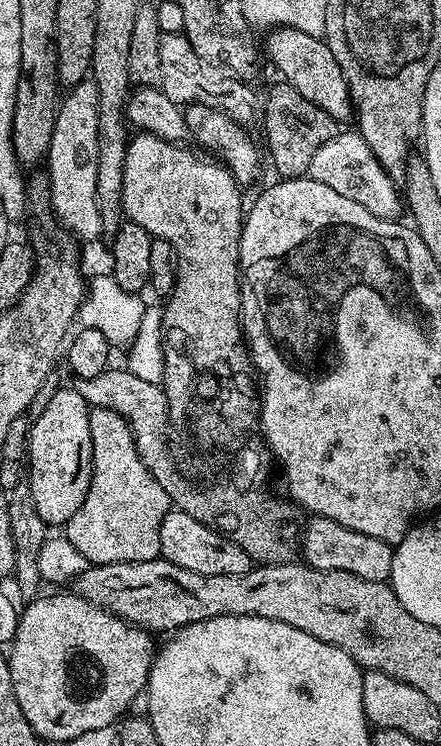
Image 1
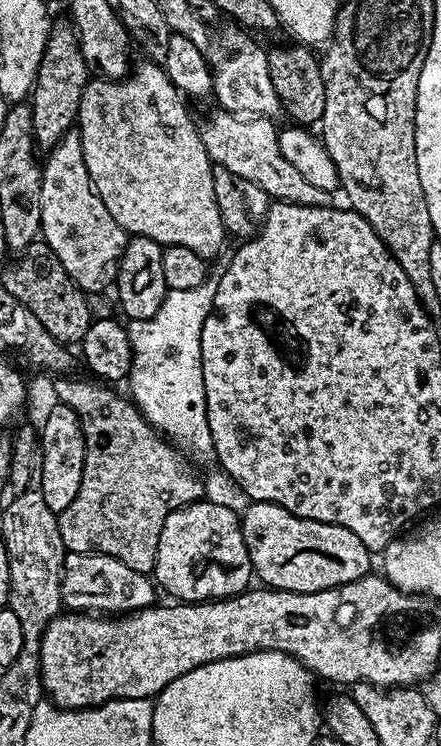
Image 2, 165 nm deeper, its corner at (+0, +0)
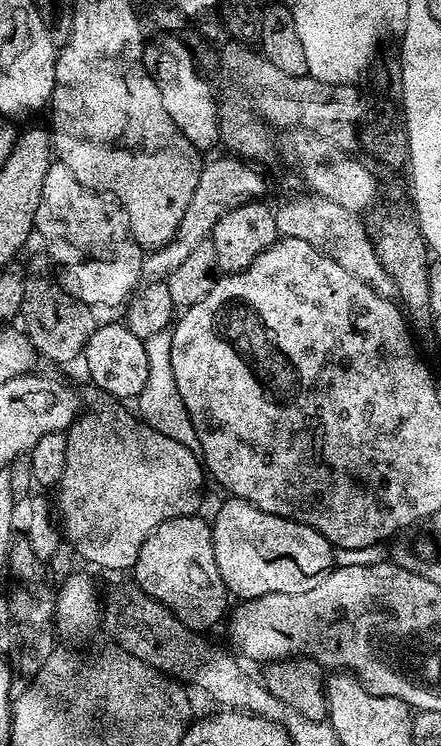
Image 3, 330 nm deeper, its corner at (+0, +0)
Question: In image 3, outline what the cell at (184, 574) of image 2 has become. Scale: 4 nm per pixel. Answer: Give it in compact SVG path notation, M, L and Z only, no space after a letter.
M200 514L179 516L170 518L170 522L162 522L162 526L142 542L136 564L130 570L131 575L136 575L136 587L169 608L193 630L212 628L220 619L221 623L230 604L228 588L222 582L222 574L218 574L218 562L214 562L212 526L202 517Z

